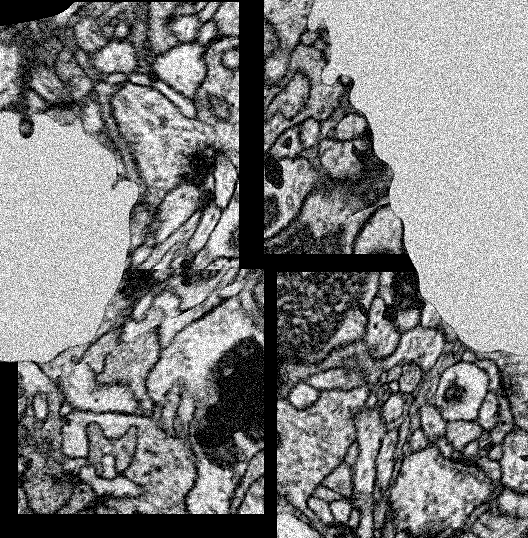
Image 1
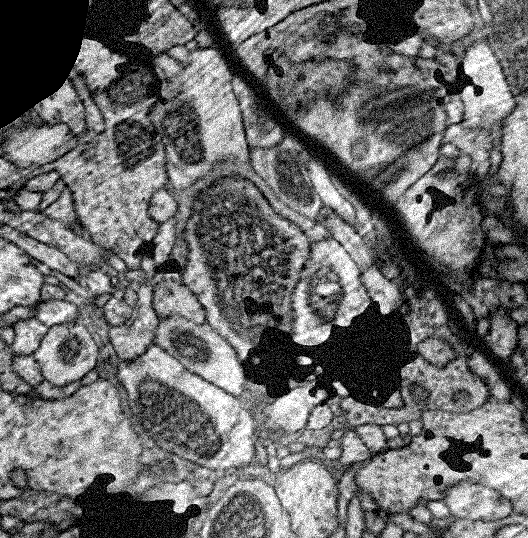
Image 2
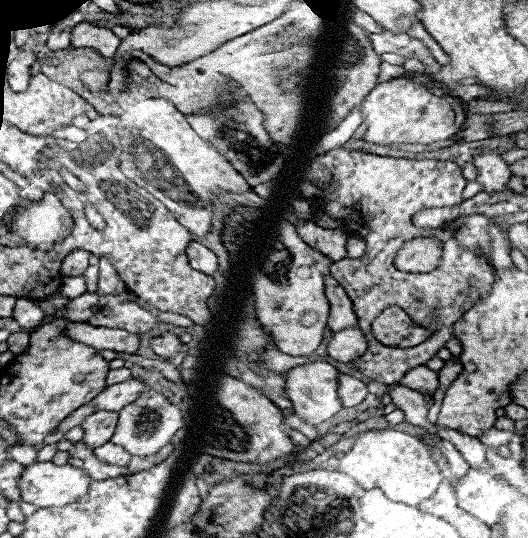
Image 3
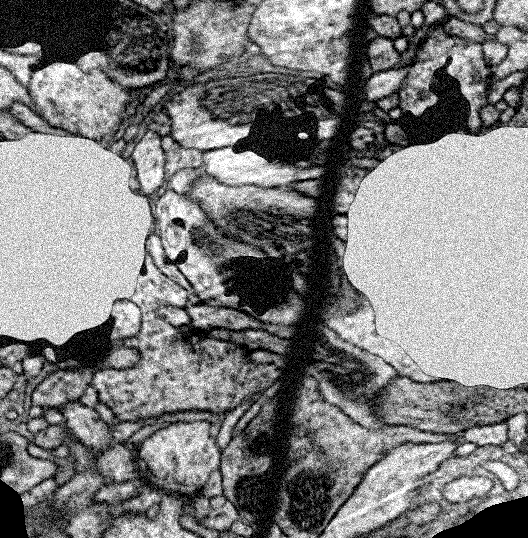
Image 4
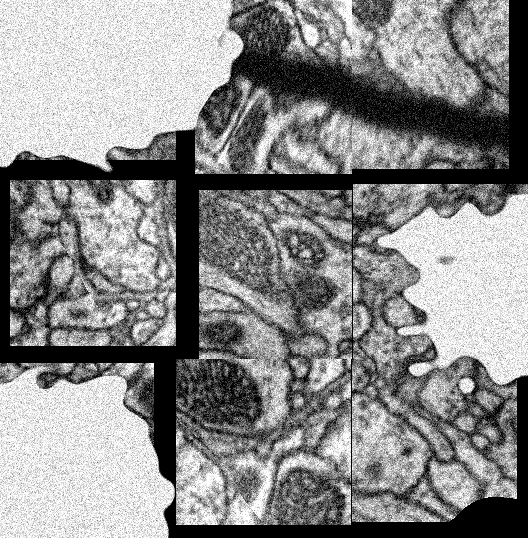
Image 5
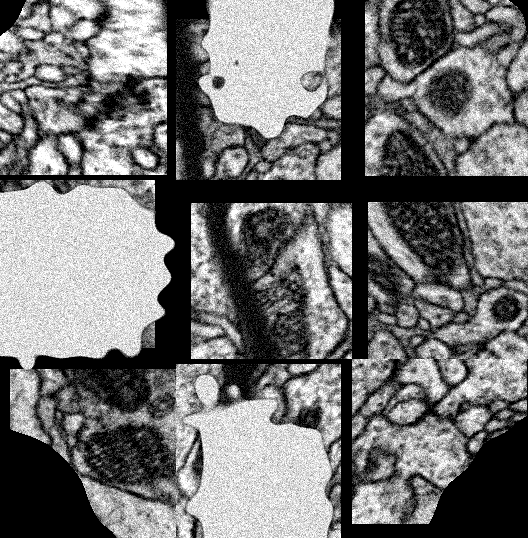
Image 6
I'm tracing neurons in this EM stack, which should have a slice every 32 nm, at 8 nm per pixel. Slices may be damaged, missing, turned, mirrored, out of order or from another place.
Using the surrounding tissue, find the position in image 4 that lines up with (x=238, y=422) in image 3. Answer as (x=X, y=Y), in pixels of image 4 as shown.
(x=206, y=113)

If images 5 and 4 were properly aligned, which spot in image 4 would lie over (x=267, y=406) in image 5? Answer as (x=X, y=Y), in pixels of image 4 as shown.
(x=193, y=107)

